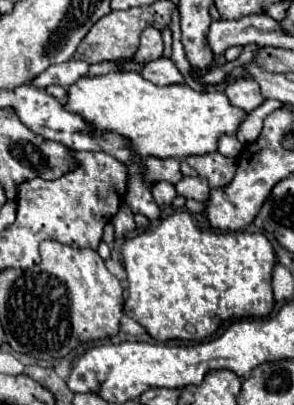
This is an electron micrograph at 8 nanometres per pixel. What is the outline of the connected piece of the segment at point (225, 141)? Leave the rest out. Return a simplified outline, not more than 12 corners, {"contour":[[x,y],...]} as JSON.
{"contour":[[221,136],[219,150],[235,158],[243,146],[235,136]]}

